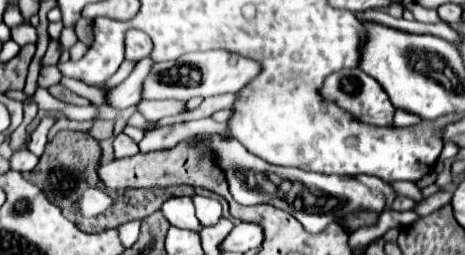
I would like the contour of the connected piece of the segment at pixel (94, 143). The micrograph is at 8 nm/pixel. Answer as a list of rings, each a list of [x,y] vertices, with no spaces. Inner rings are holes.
[[[59,131],[55,135],[55,139],[47,143],[47,149],[41,155],[37,167],[31,173],[23,173],[25,179],[39,185],[41,191],[47,195],[47,199],[51,203],[55,203],[63,211],[63,215],[69,221],[73,221],[75,225],[79,225],[77,215],[79,215],[79,199],[83,195],[81,185],[85,185],[85,189],[103,185],[103,181],[97,175],[99,165],[87,163],[89,159],[99,159],[99,155],[89,155],[89,153],[101,153],[101,147],[99,147],[97,139],[93,139],[91,135],[81,133],[81,131]]]

